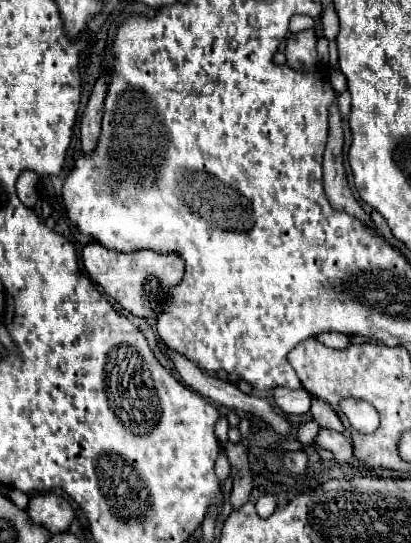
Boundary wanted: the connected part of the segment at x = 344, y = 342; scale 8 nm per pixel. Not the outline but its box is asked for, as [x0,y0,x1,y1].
[315,333,349,349]

